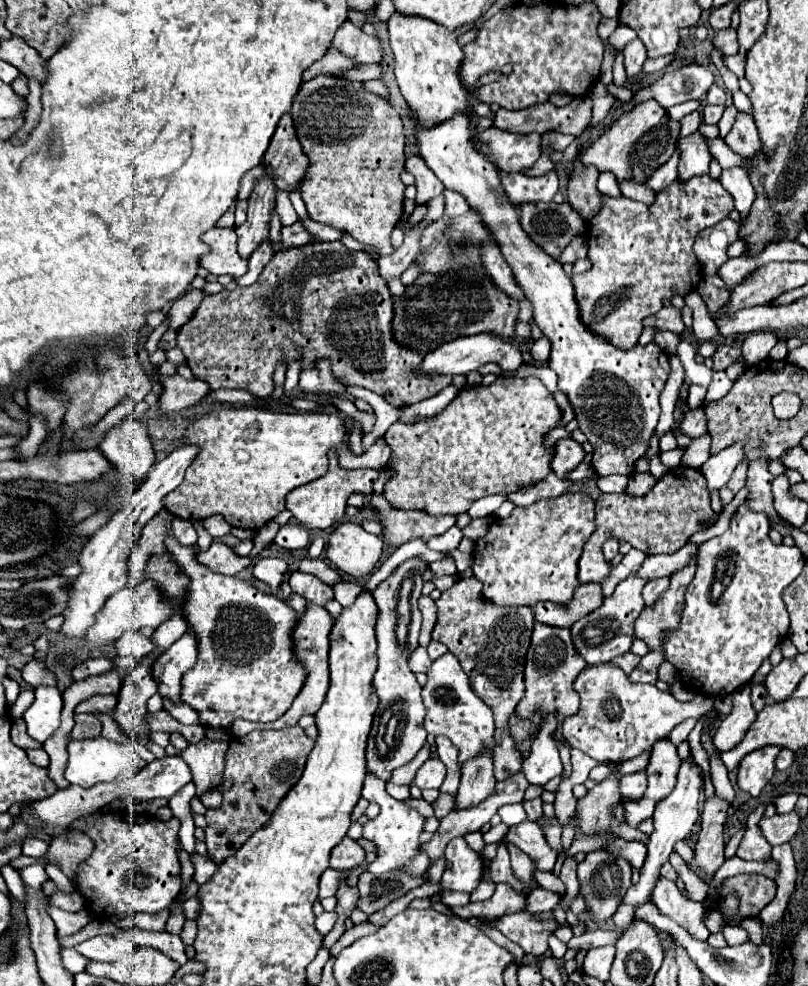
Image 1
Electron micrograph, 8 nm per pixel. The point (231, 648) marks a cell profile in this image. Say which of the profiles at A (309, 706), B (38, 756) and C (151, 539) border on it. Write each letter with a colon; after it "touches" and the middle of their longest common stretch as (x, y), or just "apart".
A: touches (294, 697)
B: apart
C: touches (165, 537)

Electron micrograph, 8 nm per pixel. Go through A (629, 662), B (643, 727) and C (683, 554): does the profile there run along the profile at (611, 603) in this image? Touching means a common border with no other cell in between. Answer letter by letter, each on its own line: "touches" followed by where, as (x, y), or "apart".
A: touches (617, 656)
B: touches (599, 664)
C: touches (639, 576)

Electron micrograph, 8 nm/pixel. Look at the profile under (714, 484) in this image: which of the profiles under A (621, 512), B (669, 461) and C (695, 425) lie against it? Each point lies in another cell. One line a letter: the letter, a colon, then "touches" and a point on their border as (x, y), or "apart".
A: touches (705, 480)
B: apart
C: apart

